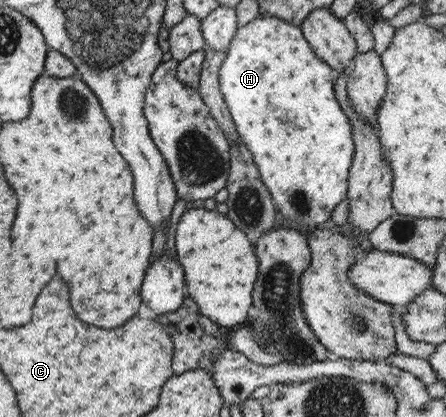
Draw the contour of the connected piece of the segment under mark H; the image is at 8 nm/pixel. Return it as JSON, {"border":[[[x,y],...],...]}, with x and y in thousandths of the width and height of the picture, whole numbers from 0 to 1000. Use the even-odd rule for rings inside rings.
{"border":[[[583,38],[531,67],[491,161],[491,211],[534,331],[563,365],[581,427],[612,480],[628,537],[675,552],[733,532],[742,504],[778,458],[778,420],[794,372],[787,300],[747,235],[747,173],[715,144],[670,65],[617,38]]]}

